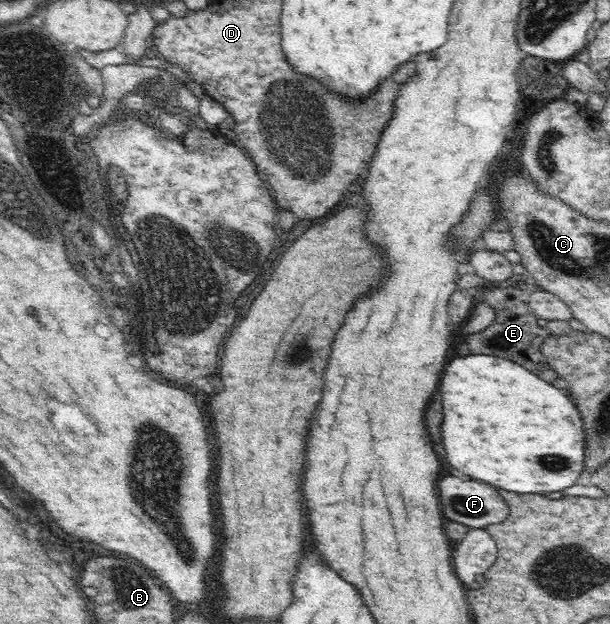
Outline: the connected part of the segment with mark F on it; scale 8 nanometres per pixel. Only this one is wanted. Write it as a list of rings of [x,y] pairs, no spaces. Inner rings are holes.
[[[446,476],[437,486],[440,508],[446,520],[454,521],[469,528],[484,529],[488,525],[498,524],[509,516],[509,506],[506,500],[488,484],[466,482],[454,476]]]

